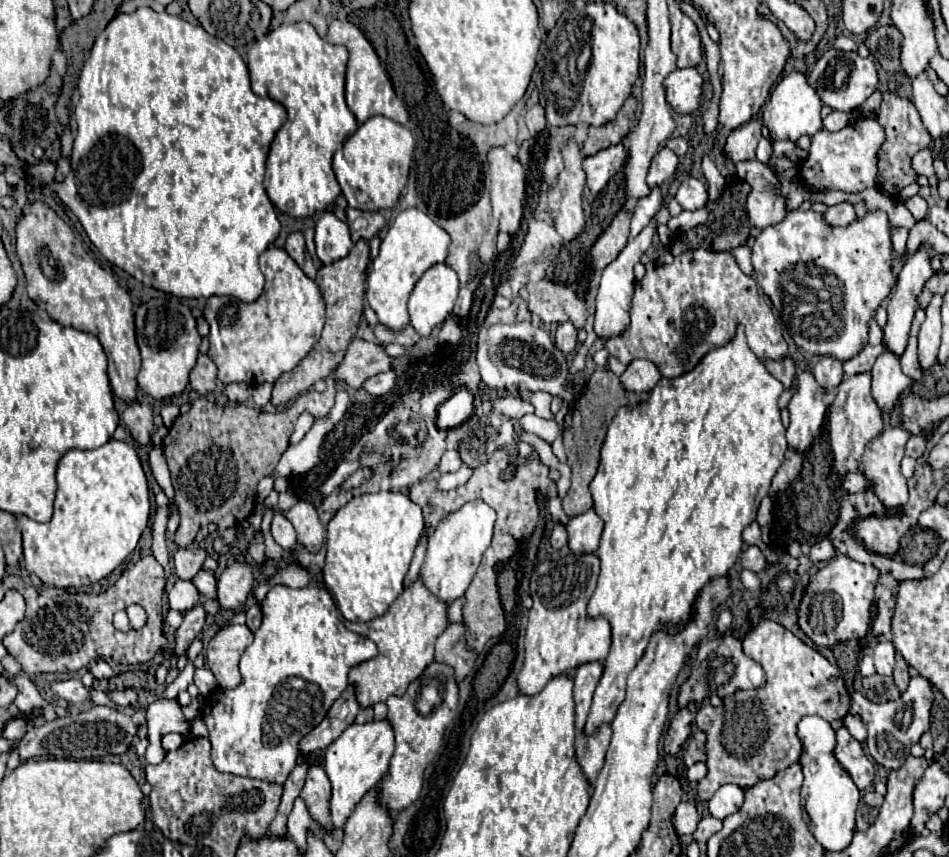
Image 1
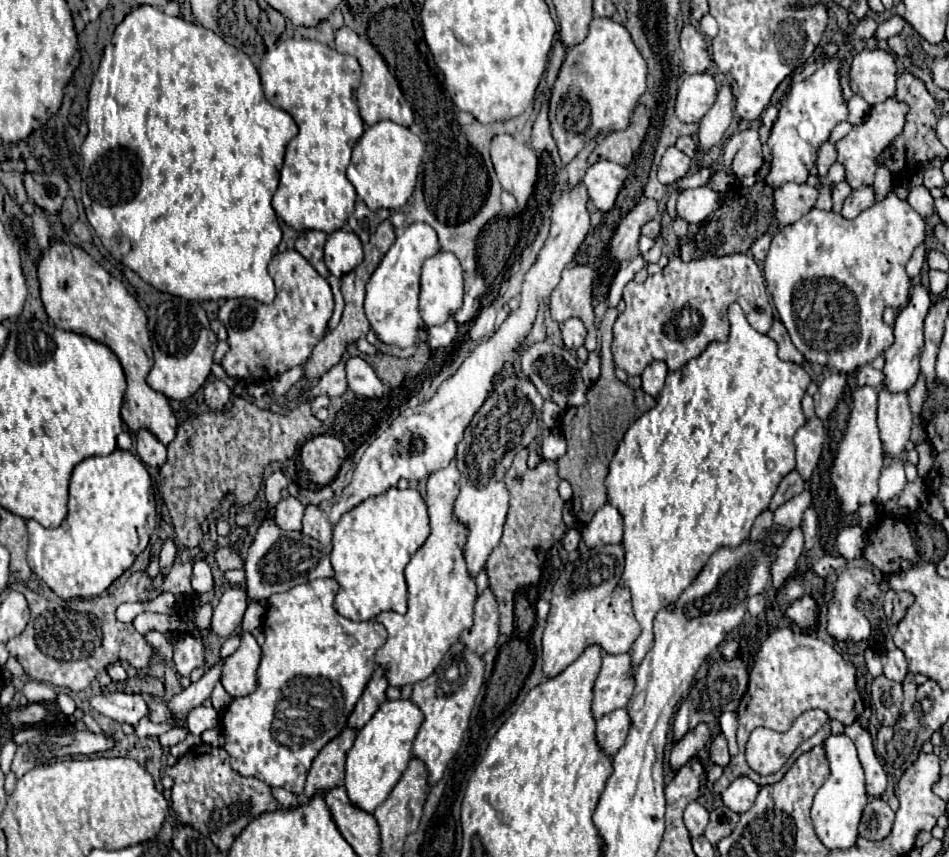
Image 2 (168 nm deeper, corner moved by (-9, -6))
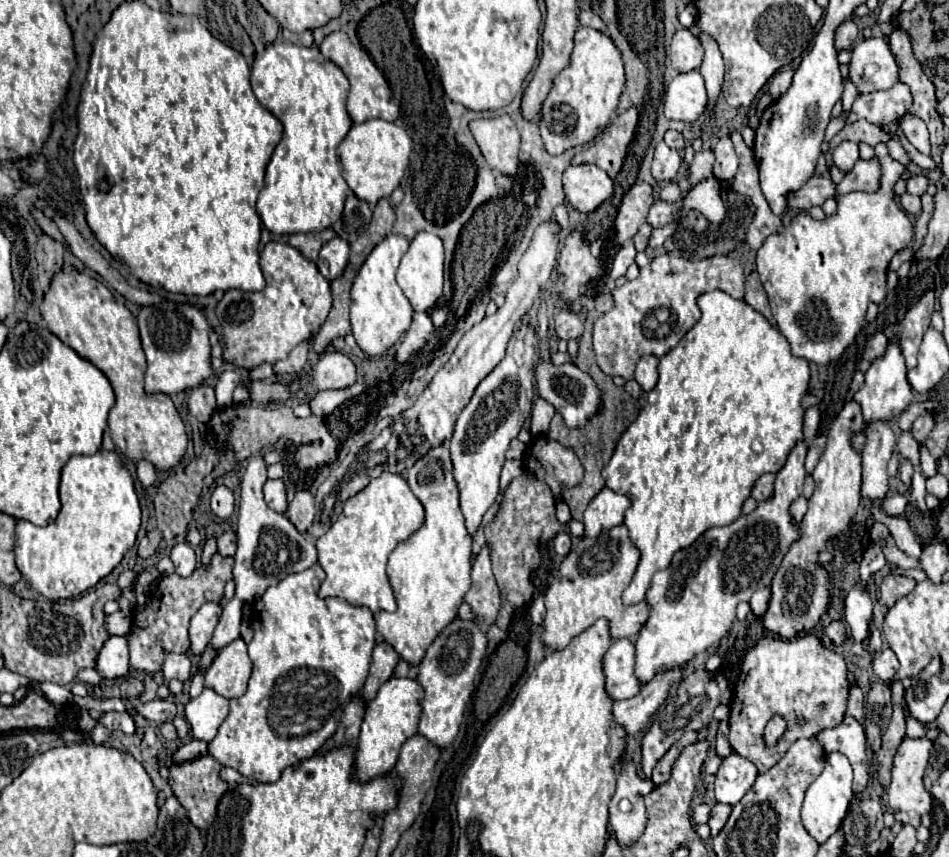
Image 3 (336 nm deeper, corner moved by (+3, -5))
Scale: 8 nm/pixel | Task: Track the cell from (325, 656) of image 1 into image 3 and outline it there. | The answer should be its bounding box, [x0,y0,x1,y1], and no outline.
[209,563,377,783]

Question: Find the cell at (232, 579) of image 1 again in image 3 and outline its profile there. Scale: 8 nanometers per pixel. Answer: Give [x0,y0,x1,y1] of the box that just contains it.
[189,603,221,655]

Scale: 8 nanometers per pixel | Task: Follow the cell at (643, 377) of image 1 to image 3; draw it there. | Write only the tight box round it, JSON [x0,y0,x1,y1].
[635,355,659,393]

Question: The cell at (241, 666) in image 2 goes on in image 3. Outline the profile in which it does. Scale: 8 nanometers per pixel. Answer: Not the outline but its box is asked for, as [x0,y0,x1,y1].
[205,639,251,699]

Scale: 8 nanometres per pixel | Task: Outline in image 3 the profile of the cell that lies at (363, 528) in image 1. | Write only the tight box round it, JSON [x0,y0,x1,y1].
[317,471,423,613]

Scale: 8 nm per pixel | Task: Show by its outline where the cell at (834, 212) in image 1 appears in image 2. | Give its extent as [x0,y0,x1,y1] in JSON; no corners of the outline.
[841,188,875,220]

